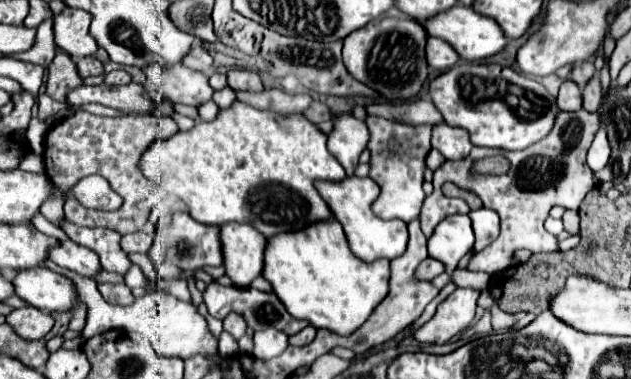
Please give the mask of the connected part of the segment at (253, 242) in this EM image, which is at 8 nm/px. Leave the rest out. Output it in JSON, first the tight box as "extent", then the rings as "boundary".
{"extent":[221,223,267,287],"boundary":[[[227,223],[221,227],[227,277],[237,287],[249,287],[263,273],[267,239],[251,225]]]}

